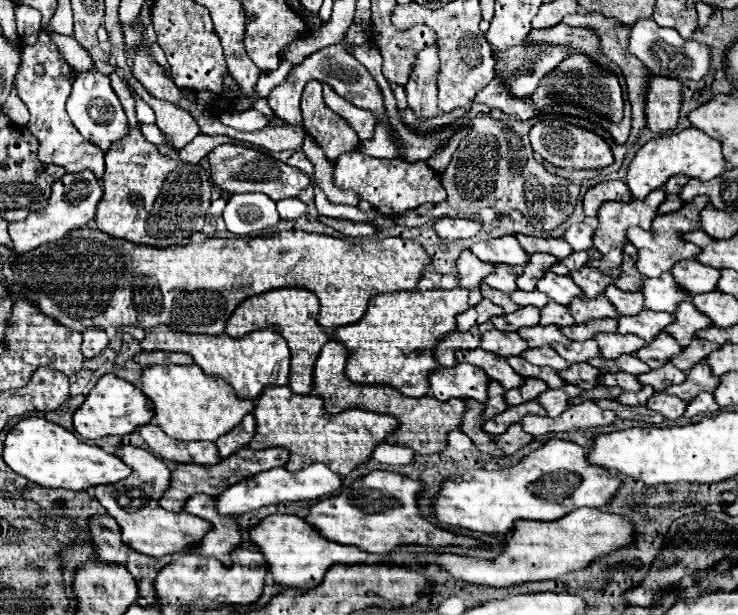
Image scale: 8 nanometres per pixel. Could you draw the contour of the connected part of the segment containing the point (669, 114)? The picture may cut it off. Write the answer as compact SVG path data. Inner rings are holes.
M648 76L646 88L646 126L652 132L666 134L676 128L680 112L682 82L666 76Z

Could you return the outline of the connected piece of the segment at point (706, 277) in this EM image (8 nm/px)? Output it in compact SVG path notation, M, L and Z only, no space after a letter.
M680 260L680 264L672 266L670 274L674 276L676 284L680 284L680 288L688 288L688 292L692 292L692 296L696 296L700 292L716 290L716 282L720 276L718 270L708 268L708 266L700 264L698 260Z

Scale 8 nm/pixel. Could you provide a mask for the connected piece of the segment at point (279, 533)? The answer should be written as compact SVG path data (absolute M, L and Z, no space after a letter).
M272 514L260 520L256 526L248 530L248 536L256 550L260 550L266 558L266 570L274 576L274 582L286 588L314 588L324 578L326 570L334 564L364 564L368 560L368 552L358 550L354 546L342 546L326 540L318 532L314 532L300 516L290 514Z

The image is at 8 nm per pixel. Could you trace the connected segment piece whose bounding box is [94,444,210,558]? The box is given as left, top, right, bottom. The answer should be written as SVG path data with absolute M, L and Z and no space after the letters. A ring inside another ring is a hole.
M122 444L118 446L116 456L132 468L132 474L128 476L128 480L120 480L120 484L96 486L94 496L106 508L106 512L120 524L124 544L152 558L182 552L184 548L198 544L200 538L210 530L210 524L206 520L186 512L166 512L158 506L158 498L170 484L170 468L148 450L136 446Z

